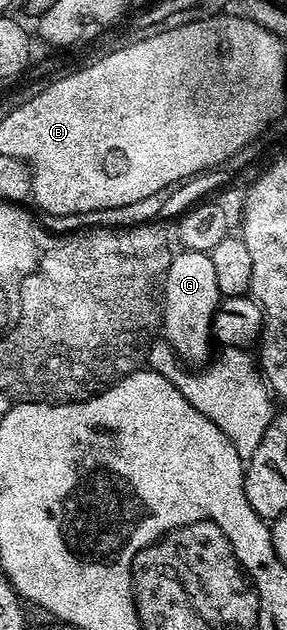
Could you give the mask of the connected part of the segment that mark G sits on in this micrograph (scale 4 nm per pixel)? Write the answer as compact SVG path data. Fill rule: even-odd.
M178 250L169 260L165 286L161 297L161 325L164 342L172 347L182 364L197 369L210 362L209 343L213 330L213 315L223 296L215 285L215 267L204 251Z

